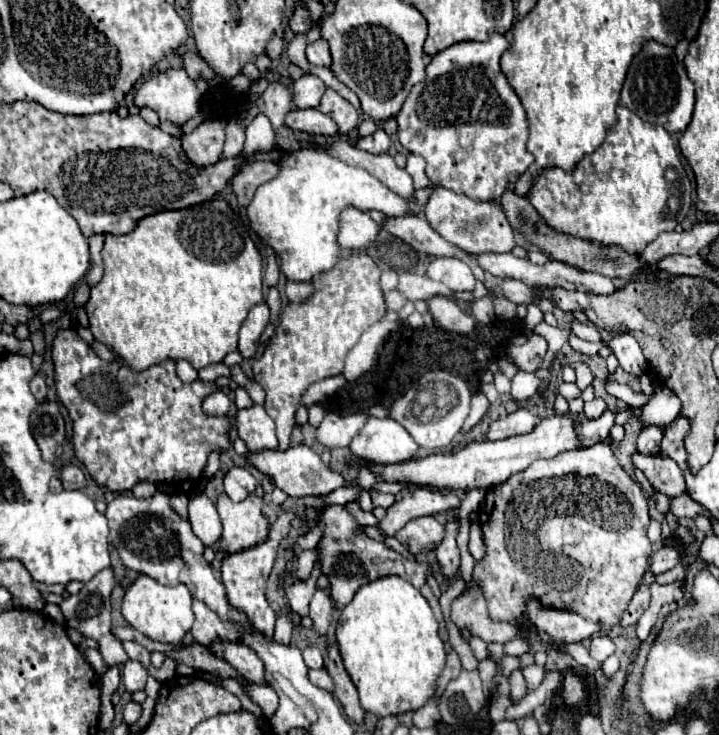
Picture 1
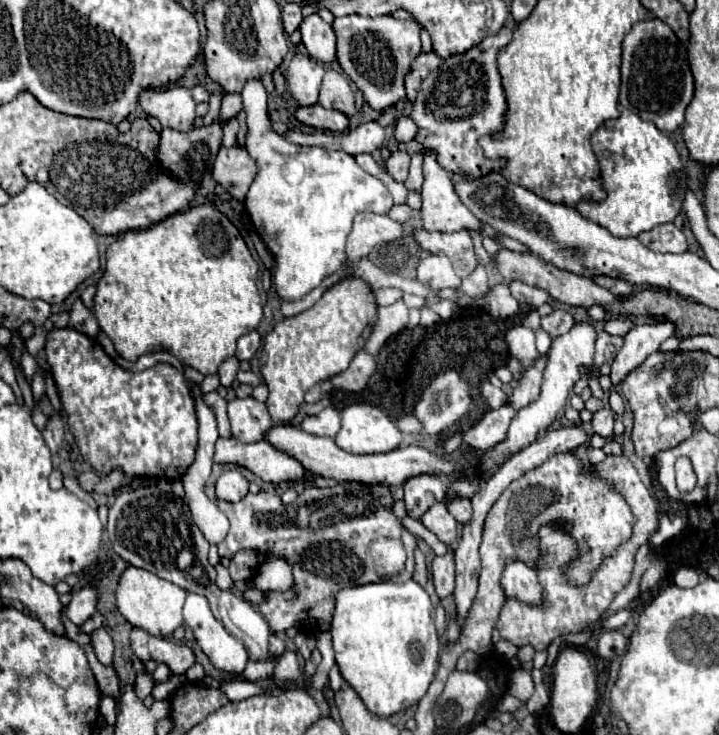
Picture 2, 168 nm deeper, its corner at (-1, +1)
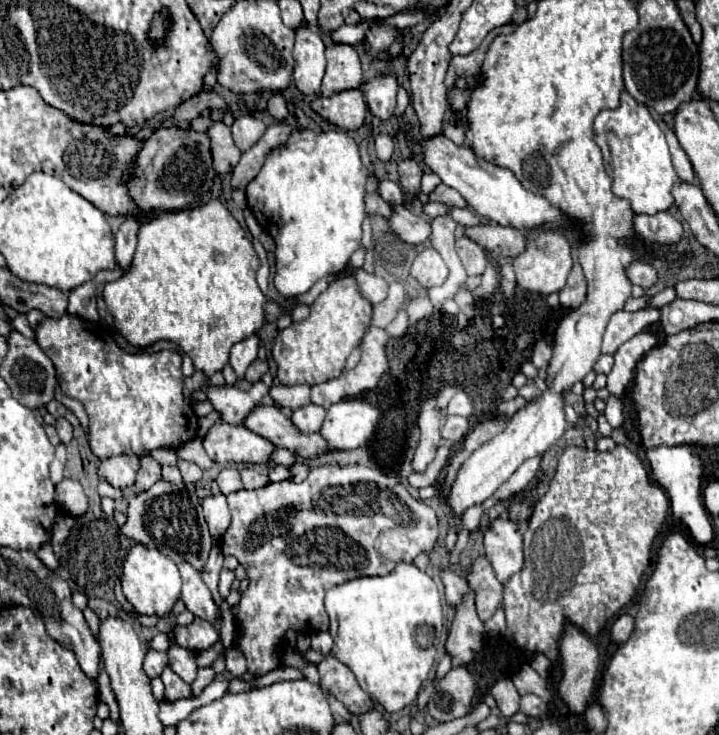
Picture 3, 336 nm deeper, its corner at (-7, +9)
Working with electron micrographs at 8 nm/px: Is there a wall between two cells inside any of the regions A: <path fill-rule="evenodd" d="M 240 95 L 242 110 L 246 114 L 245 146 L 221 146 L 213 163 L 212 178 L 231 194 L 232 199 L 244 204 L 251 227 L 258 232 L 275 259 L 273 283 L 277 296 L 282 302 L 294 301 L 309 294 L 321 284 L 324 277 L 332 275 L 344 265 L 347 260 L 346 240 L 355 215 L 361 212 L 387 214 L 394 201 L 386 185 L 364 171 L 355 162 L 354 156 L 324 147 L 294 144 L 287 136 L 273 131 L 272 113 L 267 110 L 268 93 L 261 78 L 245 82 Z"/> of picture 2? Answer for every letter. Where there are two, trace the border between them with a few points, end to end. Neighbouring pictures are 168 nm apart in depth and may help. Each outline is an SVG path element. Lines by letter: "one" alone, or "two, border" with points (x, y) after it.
A: two, border (244, 147), (257, 165), (257, 172), (248, 186), (244, 203)

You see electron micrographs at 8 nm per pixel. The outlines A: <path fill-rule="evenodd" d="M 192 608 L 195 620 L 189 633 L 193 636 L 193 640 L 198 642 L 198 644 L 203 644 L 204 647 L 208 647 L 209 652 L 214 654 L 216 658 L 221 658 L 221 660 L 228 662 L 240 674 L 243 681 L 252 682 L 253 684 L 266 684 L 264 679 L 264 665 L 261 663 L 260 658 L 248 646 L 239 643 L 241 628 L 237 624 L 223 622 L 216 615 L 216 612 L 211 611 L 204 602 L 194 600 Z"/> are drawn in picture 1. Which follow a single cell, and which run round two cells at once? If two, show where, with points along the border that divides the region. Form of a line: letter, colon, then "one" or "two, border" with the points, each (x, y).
A: two, border (238, 641), (216, 638), (206, 646)

